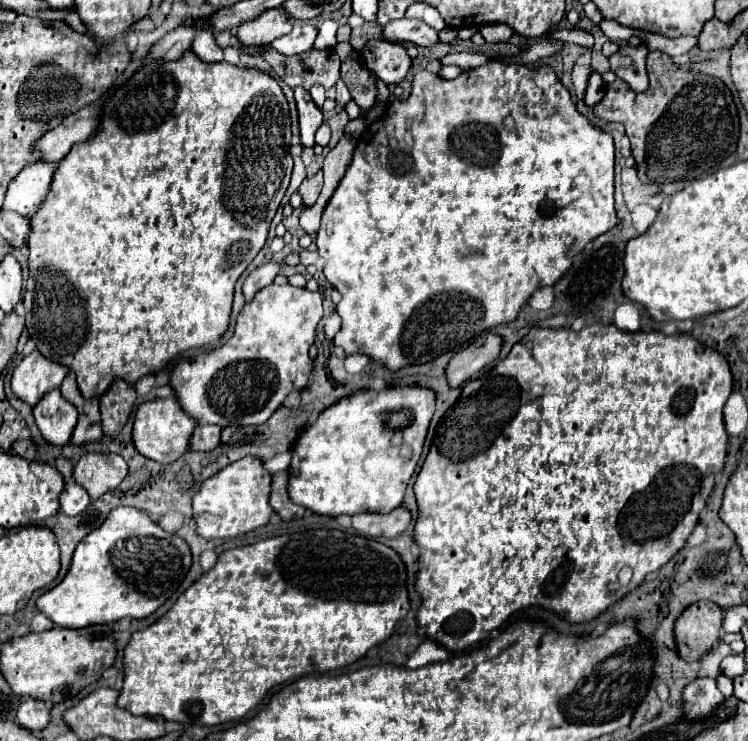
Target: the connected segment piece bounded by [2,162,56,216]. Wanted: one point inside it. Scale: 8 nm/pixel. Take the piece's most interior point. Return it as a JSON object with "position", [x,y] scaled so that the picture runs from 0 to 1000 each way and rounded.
{"position":[33,260]}

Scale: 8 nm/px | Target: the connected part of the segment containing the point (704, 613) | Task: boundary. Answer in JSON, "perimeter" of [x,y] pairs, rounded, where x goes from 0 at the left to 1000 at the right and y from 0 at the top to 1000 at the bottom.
{"perimeter":[[[936,810],[914,821],[901,842],[904,880],[912,891],[933,893],[963,864],[965,826],[949,810]]]}

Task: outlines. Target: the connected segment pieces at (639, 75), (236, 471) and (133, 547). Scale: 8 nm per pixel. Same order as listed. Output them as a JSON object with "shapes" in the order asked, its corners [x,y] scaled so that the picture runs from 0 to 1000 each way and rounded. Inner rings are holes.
{"shapes":[[[[832,62],[821,76],[816,76],[818,97],[842,113],[848,124],[861,124],[866,119],[866,100],[864,100],[864,73],[866,67],[853,62]]],[[[329,615],[313,626],[305,626],[299,634],[273,648],[270,659],[257,672],[262,721],[275,729],[313,726],[358,707],[366,694],[358,680],[361,648],[364,642],[350,632],[350,621],[342,615]]],[[[158,683],[147,691],[147,696],[139,702],[134,713],[120,718],[120,723],[115,723],[115,729],[104,734],[96,764],[86,777],[86,783],[70,796],[51,804],[48,818],[75,845],[83,848],[115,848],[126,842],[147,842],[168,831],[195,834],[238,796],[254,761],[257,761],[254,740],[241,723],[217,715],[209,704],[201,702],[201,696],[195,696],[182,686]]]]}

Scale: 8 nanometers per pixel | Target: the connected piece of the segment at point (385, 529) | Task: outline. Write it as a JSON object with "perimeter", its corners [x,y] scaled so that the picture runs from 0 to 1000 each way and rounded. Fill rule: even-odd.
{"perimeter":[[[532,683],[521,694],[497,694],[497,691],[473,694],[471,696],[471,713],[481,723],[529,726],[545,713],[548,702],[551,702],[548,691],[540,683]]]}

